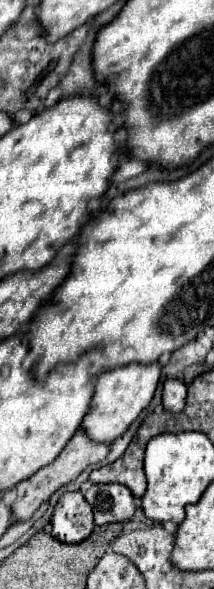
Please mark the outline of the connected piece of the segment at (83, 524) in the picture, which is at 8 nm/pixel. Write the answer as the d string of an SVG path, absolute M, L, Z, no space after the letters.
M64 492L52 514L52 536L66 544L76 544L92 534L92 508L82 492Z

